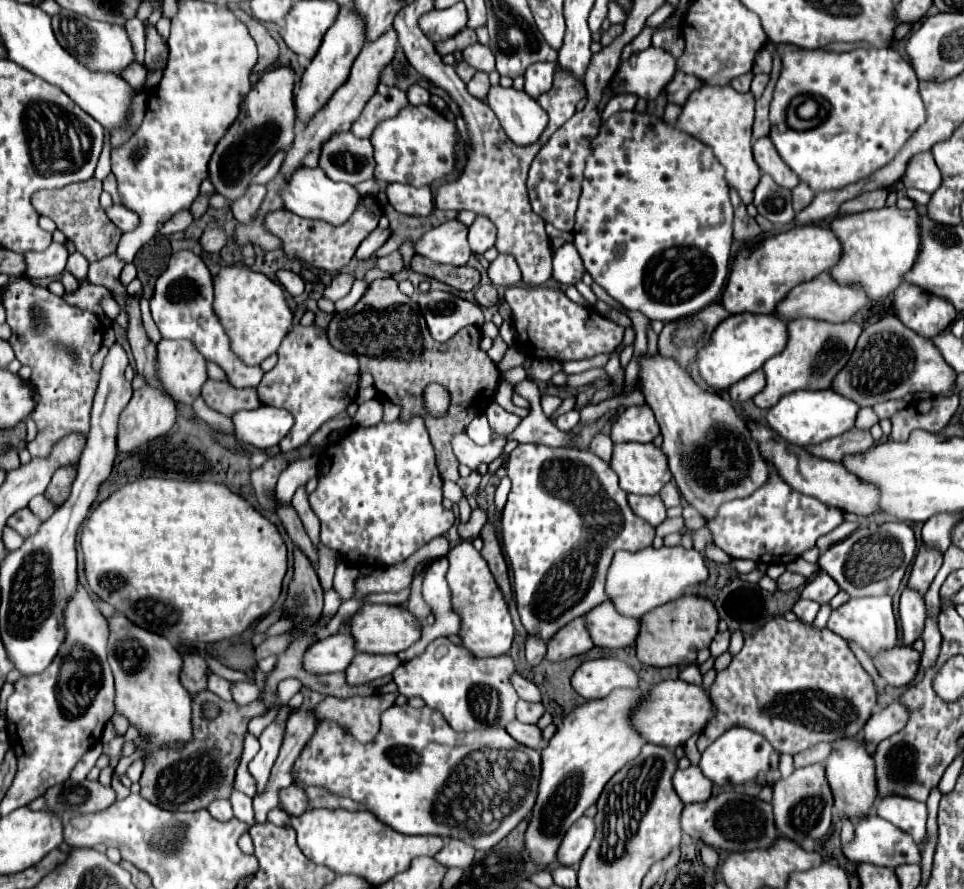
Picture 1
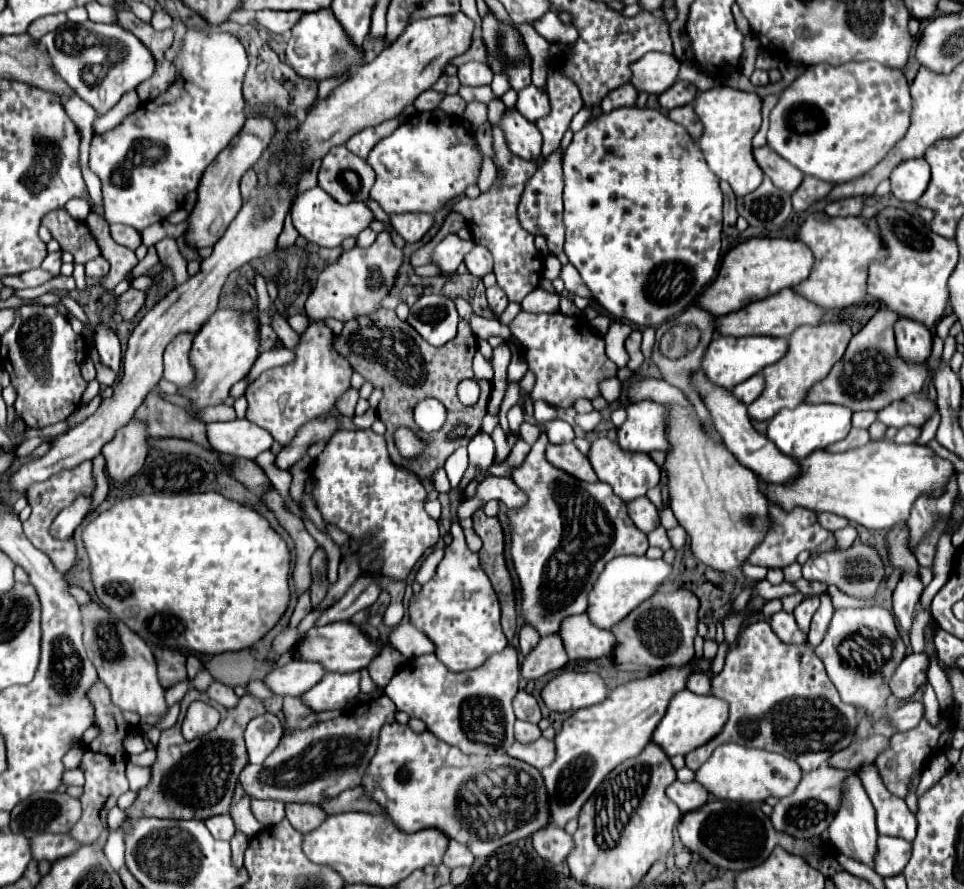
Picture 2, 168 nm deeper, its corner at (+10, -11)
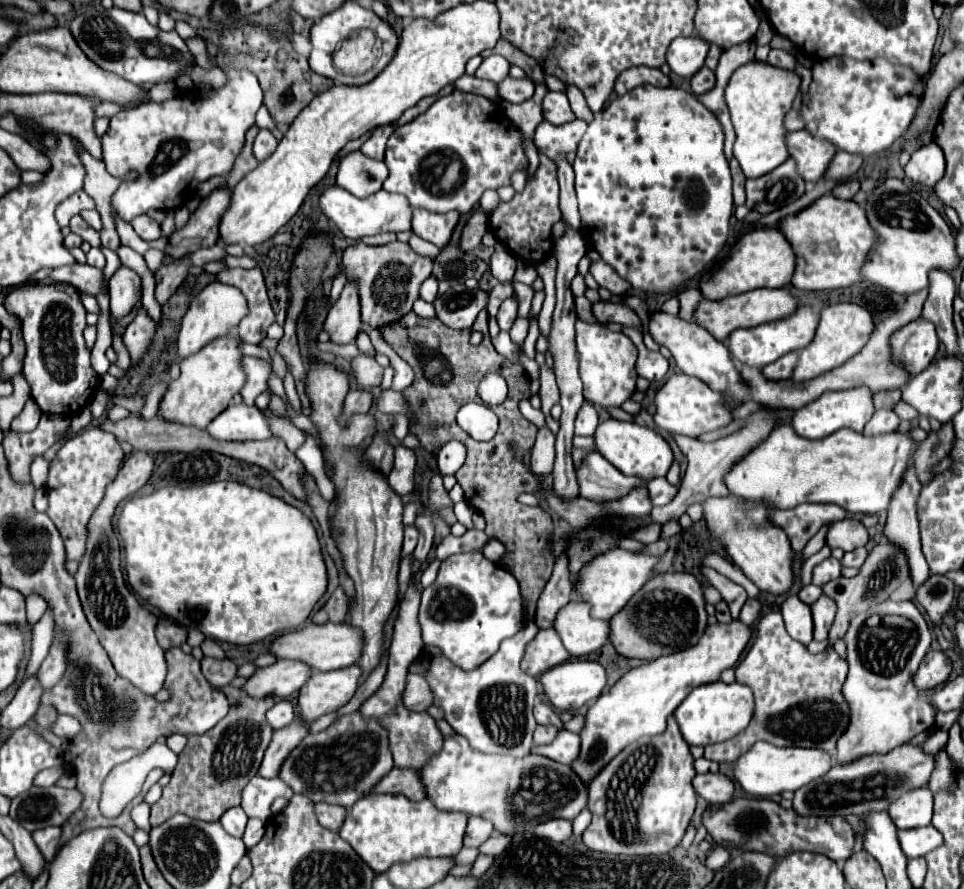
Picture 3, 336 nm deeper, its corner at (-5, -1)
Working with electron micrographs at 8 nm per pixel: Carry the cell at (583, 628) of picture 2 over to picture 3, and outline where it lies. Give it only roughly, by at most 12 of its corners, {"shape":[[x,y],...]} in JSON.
{"shape":[[569,601],[555,619],[565,649],[579,657],[609,641],[611,623]]}

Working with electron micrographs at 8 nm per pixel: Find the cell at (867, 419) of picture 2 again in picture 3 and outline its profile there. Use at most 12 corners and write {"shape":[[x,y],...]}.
{"shape":[[901,391],[875,393],[875,409],[893,409],[901,399]]}

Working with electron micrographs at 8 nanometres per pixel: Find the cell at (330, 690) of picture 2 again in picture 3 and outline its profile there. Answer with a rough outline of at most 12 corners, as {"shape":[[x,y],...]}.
{"shape":[[359,665],[315,673],[299,691],[299,713],[317,717],[349,703]]}

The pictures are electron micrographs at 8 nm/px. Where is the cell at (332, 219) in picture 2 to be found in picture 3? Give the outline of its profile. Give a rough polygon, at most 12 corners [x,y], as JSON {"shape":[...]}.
{"shape":[[333,185],[321,213],[347,237],[409,231],[405,197],[377,191],[365,199]]}

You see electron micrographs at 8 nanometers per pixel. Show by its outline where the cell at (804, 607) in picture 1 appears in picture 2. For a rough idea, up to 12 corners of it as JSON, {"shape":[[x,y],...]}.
{"shape":[[778,611],[770,627],[782,643],[806,641],[792,613]]}

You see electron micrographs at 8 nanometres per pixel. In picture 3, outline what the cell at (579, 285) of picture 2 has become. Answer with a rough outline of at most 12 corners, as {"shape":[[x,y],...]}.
{"shape":[[593,261],[589,273],[613,295],[629,289],[607,263]]}

